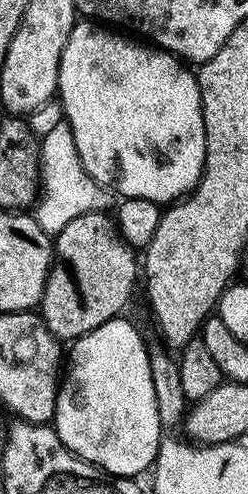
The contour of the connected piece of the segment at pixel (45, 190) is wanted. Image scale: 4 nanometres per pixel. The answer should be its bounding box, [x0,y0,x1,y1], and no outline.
[33,121,114,236]

